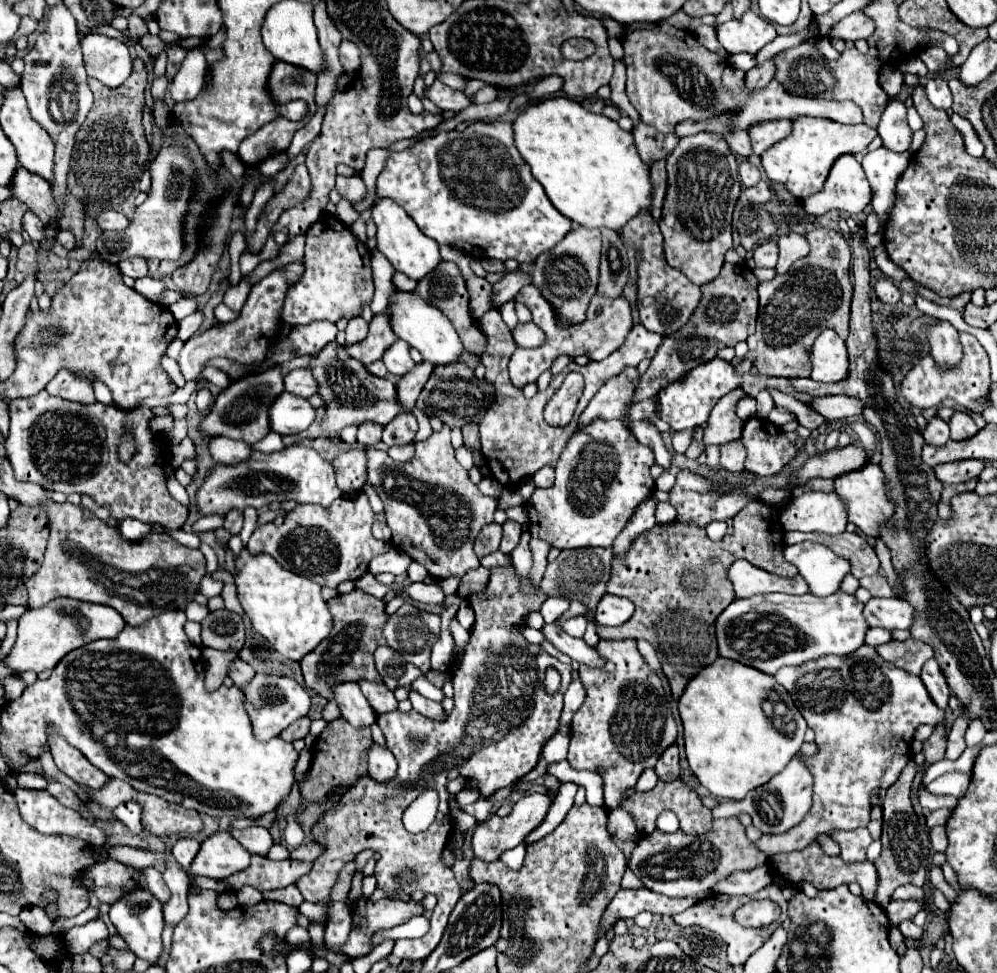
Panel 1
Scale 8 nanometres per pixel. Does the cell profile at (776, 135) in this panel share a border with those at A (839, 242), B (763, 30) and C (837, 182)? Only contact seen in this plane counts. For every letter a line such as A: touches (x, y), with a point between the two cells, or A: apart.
A: apart
B: apart
C: apart

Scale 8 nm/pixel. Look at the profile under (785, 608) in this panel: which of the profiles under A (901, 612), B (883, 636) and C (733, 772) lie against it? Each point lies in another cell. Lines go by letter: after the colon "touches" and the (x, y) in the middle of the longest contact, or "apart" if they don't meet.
A: touches (864, 617)
B: touches (865, 635)
C: touches (747, 665)

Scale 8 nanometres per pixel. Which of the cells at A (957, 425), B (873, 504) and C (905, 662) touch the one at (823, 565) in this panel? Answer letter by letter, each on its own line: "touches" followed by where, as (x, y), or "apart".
A: apart
B: apart
C: apart

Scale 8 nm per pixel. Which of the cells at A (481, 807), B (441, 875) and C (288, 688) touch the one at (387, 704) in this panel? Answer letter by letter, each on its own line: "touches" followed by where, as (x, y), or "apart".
A: apart
B: touches (387, 712)
C: apart

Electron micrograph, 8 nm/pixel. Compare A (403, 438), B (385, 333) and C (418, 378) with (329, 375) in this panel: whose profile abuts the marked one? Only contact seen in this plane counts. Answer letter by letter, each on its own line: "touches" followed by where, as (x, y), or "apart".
A: touches (394, 417)
B: touches (353, 358)
C: touches (397, 398)

